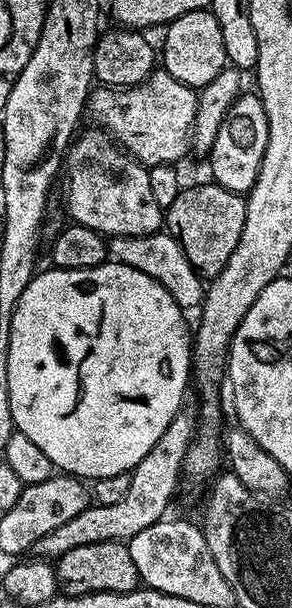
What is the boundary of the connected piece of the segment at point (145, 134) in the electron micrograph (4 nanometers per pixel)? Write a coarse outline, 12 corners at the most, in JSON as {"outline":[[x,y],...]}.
{"outline":[[164,70],[87,112],[143,165],[191,148],[197,92]]}

